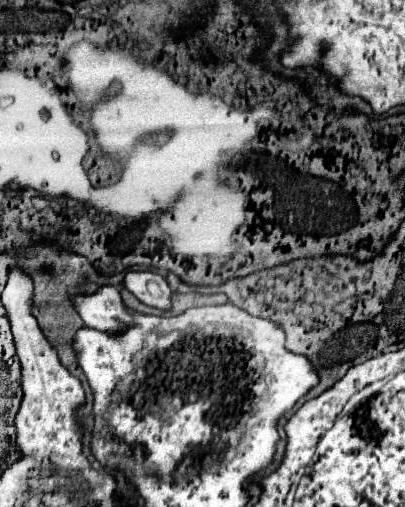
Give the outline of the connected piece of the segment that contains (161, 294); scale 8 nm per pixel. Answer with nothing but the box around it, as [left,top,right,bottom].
[124,272,172,310]

